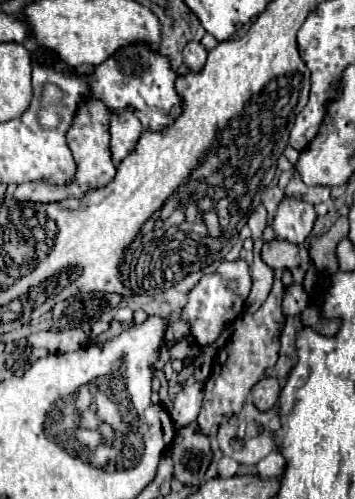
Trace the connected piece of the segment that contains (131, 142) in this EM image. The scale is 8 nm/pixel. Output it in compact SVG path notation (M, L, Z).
M114 111L110 117L110 151L118 165L136 147L142 135L142 123L132 111Z

